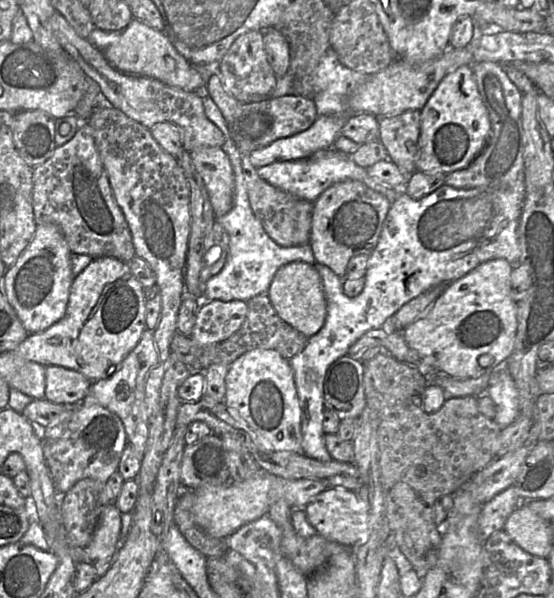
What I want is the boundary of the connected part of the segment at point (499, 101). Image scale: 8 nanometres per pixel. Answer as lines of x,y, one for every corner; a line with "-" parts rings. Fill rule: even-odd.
479,62
472,65
474,78
482,101
488,111
491,123
491,131
484,150
467,167
446,174
445,183
458,189
470,189
477,187
507,187
517,179
519,174
524,174
524,132
521,118
522,93
510,81
505,73
504,66
496,62

